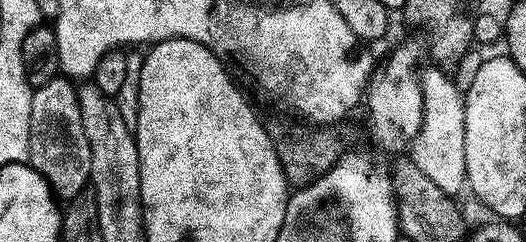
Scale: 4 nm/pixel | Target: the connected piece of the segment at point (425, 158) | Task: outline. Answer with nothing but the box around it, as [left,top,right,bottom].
[410,66,467,194]

